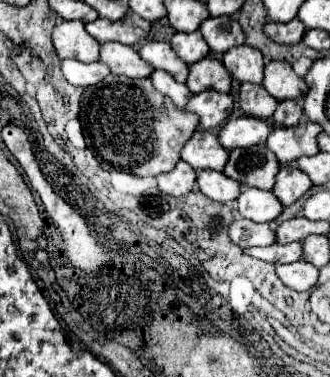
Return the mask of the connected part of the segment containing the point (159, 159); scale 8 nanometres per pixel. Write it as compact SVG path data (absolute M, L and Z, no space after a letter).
M109 75L83 91L79 121L87 147L105 171L125 171L143 177L171 171L179 161L183 143L199 123L197 115L177 109L167 97L157 93L149 79L119 75Z

